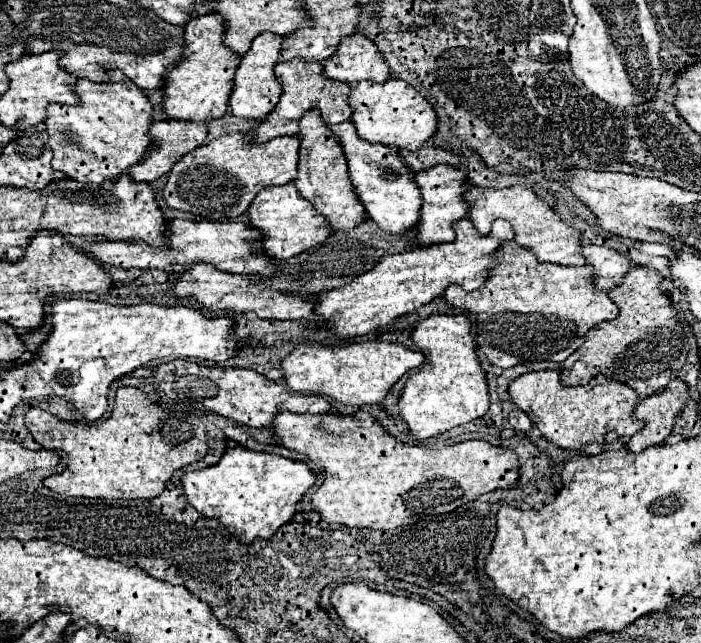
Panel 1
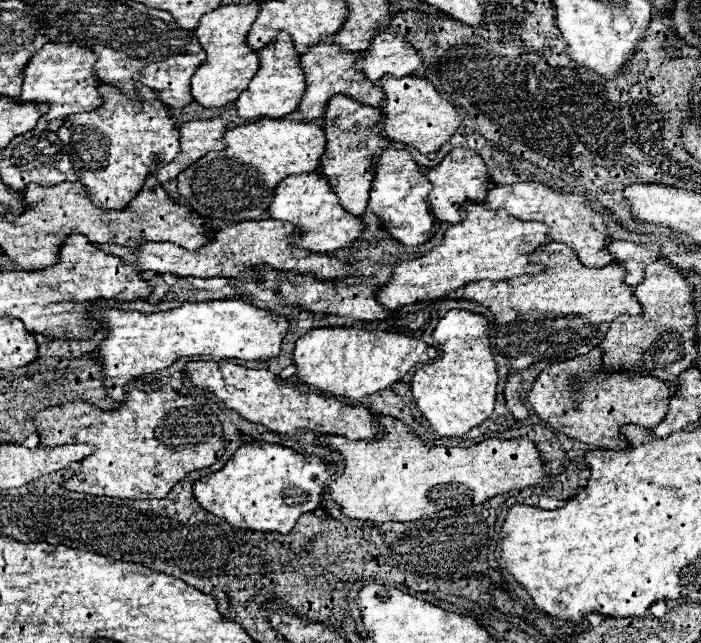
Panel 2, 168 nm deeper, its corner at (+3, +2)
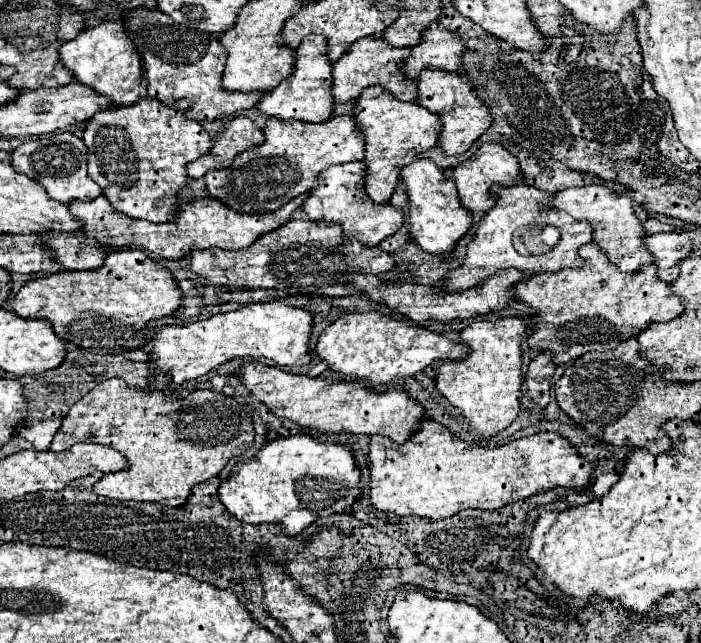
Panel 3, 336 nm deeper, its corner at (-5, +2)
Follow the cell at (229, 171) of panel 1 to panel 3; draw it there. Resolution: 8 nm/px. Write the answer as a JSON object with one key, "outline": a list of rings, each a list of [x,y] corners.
{"outline":[[[348,115],[332,117],[324,123],[280,121],[268,117],[264,129],[264,143],[254,145],[234,157],[230,167],[214,169],[204,175],[206,189],[212,199],[238,213],[272,213],[290,199],[304,195],[316,187],[316,175],[330,165],[360,161],[364,141]]]}

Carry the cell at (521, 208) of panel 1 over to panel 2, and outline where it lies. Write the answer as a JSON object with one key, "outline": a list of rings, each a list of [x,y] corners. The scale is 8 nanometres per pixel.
{"outline":[[[514,183],[514,185],[498,185],[492,191],[488,191],[486,199],[488,209],[506,207],[508,213],[512,213],[518,219],[526,221],[540,221],[550,227],[550,239],[570,245],[580,261],[586,267],[606,267],[612,263],[612,255],[604,251],[604,247],[610,243],[608,229],[600,213],[592,209],[592,203],[588,195],[584,193],[562,193],[554,191],[548,185],[542,183]]]}

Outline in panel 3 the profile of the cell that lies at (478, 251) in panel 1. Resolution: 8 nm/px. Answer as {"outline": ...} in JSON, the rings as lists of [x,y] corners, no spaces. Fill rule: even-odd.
{"outline":[[[526,183],[500,187],[500,191],[492,189],[492,195],[496,195],[496,205],[478,223],[474,239],[466,245],[466,257],[462,265],[450,269],[438,287],[444,287],[444,291],[464,291],[464,287],[472,287],[480,279],[486,279],[500,269],[518,269],[526,275],[534,275],[562,271],[568,267],[582,267],[584,261],[578,257],[578,249],[592,241],[592,225],[580,223],[564,211],[538,211],[540,199],[544,199],[544,191]],[[546,225],[552,225],[560,231],[556,245],[544,243],[542,229]]]}

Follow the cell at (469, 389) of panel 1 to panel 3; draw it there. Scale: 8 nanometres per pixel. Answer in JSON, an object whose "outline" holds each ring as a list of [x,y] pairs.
{"outline":[[[502,317],[496,321],[472,321],[460,331],[460,341],[468,345],[468,355],[446,367],[438,367],[434,377],[438,393],[462,413],[468,427],[482,437],[492,437],[506,429],[518,415],[518,397],[522,381],[520,339],[524,323],[520,317]]]}

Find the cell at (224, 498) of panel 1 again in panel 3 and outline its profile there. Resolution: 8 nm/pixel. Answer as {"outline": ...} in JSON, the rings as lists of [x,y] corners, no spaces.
{"outline":[[[290,435],[268,441],[252,459],[236,463],[230,477],[220,483],[218,499],[242,523],[282,523],[286,535],[298,535],[318,517],[350,513],[360,495],[358,479],[360,469],[346,445],[320,443],[310,435]]]}

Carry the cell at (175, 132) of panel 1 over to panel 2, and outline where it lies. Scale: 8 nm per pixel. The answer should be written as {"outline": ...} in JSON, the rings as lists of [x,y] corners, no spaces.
{"outline":[[[196,119],[180,125],[180,145],[182,153],[168,165],[154,171],[154,177],[160,183],[176,179],[180,171],[188,169],[196,159],[202,159],[208,151],[222,151],[224,149],[224,133],[226,121],[216,119]]]}

